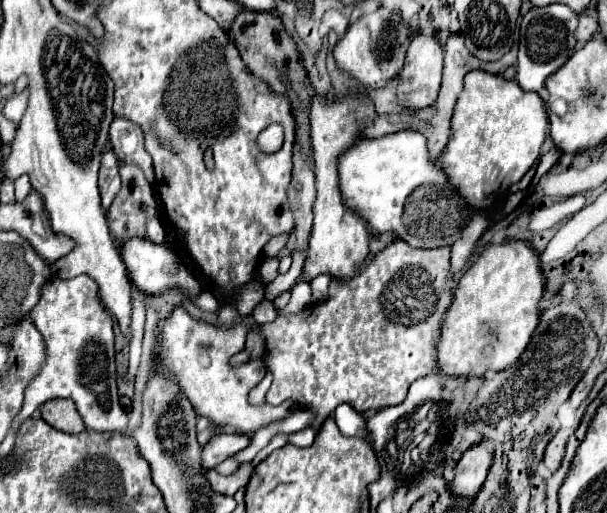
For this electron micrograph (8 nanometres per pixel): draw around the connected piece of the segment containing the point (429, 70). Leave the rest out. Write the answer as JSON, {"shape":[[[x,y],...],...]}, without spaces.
{"shape":[[[416,36],[406,54],[404,68],[398,74],[398,102],[410,110],[420,110],[430,106],[440,90],[440,80],[442,80],[442,60],[444,60],[444,48],[434,36]]]}

